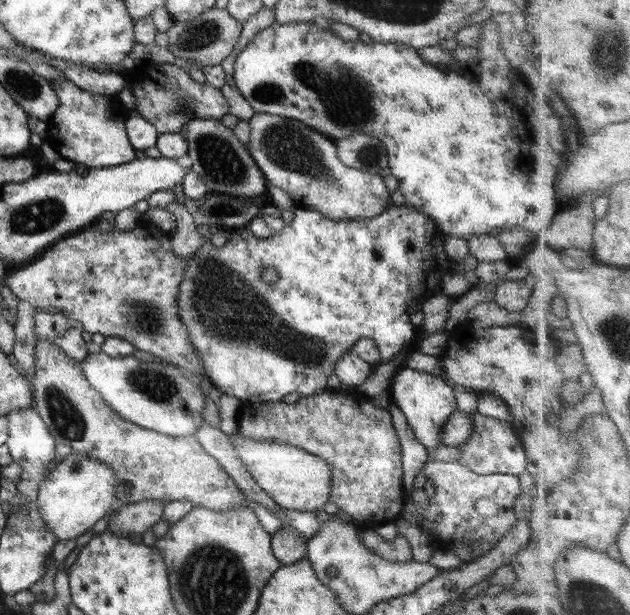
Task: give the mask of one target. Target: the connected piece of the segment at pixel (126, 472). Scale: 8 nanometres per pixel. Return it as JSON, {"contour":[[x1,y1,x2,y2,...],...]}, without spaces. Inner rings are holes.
{"contour":[[37,340,35,344,34,358,33,399,34,402,36,402,35,411,45,420,50,434,54,436,58,444,67,444,73,448,72,451,86,453,95,459,100,459,102,462,105,462,112,467,112,470,114,470,115,475,117,476,117,498,119,498,119,503,124,502,125,504,130,504,147,500,164,502,171,500,189,500,194,507,204,507,214,509,215,511,235,509,238,505,245,505,242,491,240,491,240,488,238,488,237,484,233,481,233,478,220,466,220,463,213,456,210,456,210,454,202,448,202,445,196,440,195,435,174,438,166,436,160,432,154,432,150,429,142,428,141,426,135,425,133,422,126,420,124,417,121,417,103,399,103,396,96,392,96,390,86,382,79,361,70,358,70,356,67,355,67,352,63,351,57,344,51,343,47,340]]}

